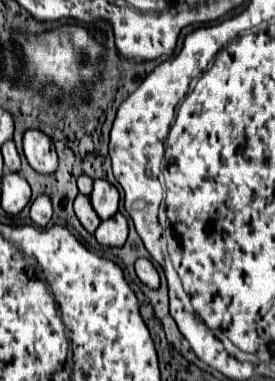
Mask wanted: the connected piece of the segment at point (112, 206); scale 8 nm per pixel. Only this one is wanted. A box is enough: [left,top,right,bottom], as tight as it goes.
[91,178,119,220]

